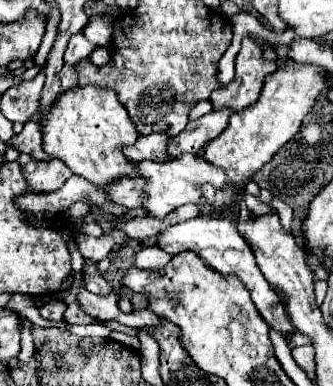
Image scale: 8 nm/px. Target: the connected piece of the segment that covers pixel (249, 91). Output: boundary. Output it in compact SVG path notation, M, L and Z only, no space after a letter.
M252 37L242 39L242 49L236 57L236 77L210 95L214 109L228 107L234 113L256 103L264 87L264 79L274 73L278 65L274 61L262 59L262 49Z

